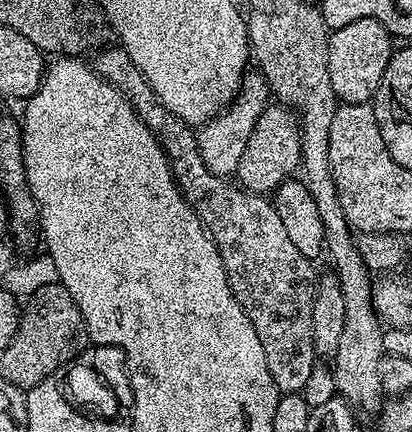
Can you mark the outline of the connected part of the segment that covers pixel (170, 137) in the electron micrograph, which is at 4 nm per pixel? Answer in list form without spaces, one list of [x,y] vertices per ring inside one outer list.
[[[103,48],[94,55],[93,68],[117,92],[129,100],[129,104],[137,112],[137,116],[153,132],[153,136],[159,142],[167,154],[167,162],[175,174],[175,183],[179,185],[179,191],[183,198],[193,208],[193,212],[201,220],[201,224],[207,229],[207,235],[213,240],[217,252],[221,256],[221,264],[225,264],[227,283],[233,292],[233,296],[241,304],[245,316],[253,324],[257,332],[257,340],[261,340],[261,348],[265,348],[265,360],[269,364],[269,376],[273,376],[273,384],[279,390],[280,395],[298,394],[303,391],[308,383],[309,376],[317,365],[317,355],[313,344],[313,332],[311,331],[311,317],[313,316],[313,300],[317,289],[317,273],[311,267],[311,262],[299,251],[297,243],[291,239],[288,223],[281,220],[281,216],[275,210],[272,199],[262,194],[252,194],[249,190],[240,188],[234,181],[222,178],[207,171],[205,160],[199,151],[199,140],[192,123],[181,120],[173,112],[169,112],[161,104],[161,100],[149,88],[149,80],[129,60],[129,52],[122,48],[107,50]]]

